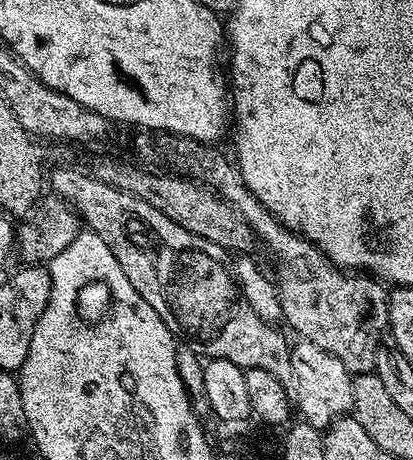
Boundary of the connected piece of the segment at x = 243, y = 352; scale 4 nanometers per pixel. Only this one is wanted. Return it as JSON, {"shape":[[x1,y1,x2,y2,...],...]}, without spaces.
{"shape":[[238,284,232,287,229,309,217,325,211,325,209,329,203,327,193,329,175,317,175,327,169,326,169,331,200,358,229,359,229,363,237,363,244,370,260,368,269,371,277,380,287,383,291,379,291,345,277,330,279,329,274,324,262,322,253,313,249,303,240,293]]}

